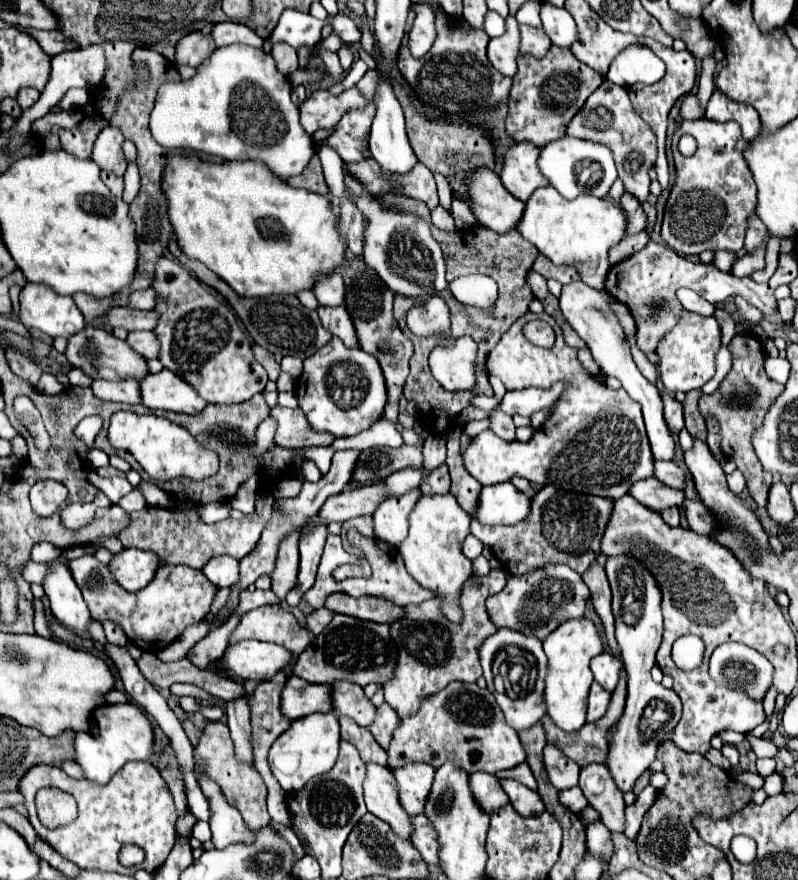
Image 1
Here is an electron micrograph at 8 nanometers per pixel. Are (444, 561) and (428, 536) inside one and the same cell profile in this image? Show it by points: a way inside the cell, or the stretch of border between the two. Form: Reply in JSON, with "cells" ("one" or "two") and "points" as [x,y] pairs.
{"cells":"one","points":[[435,549]]}

